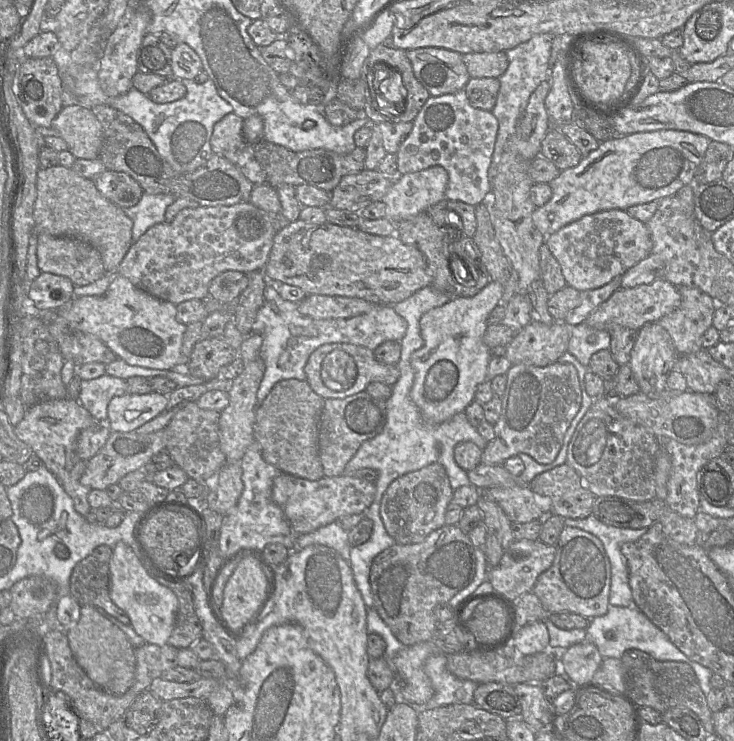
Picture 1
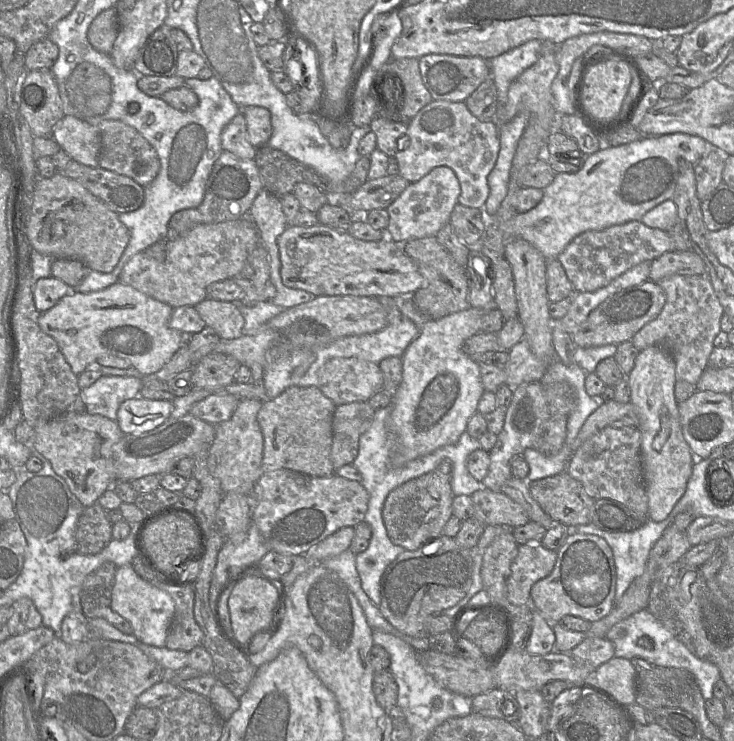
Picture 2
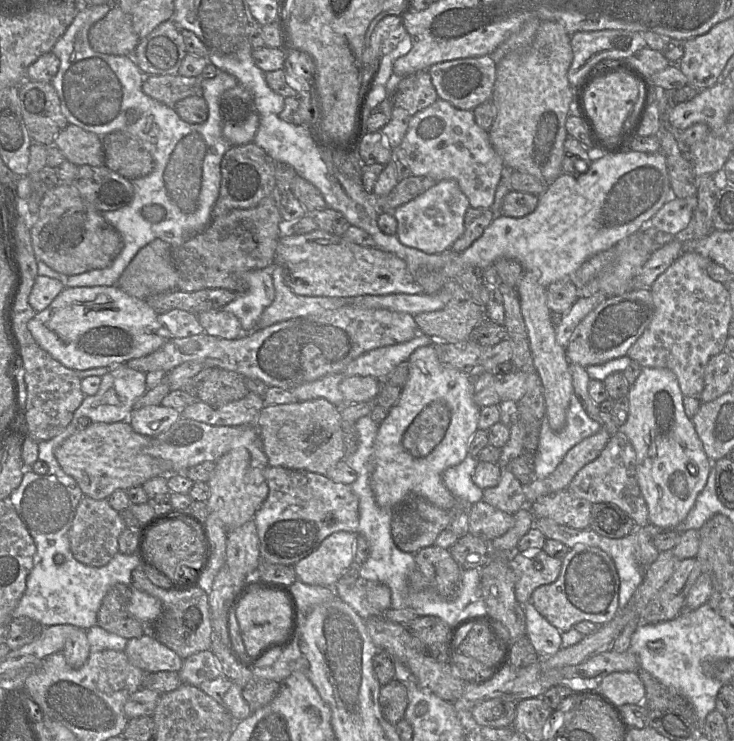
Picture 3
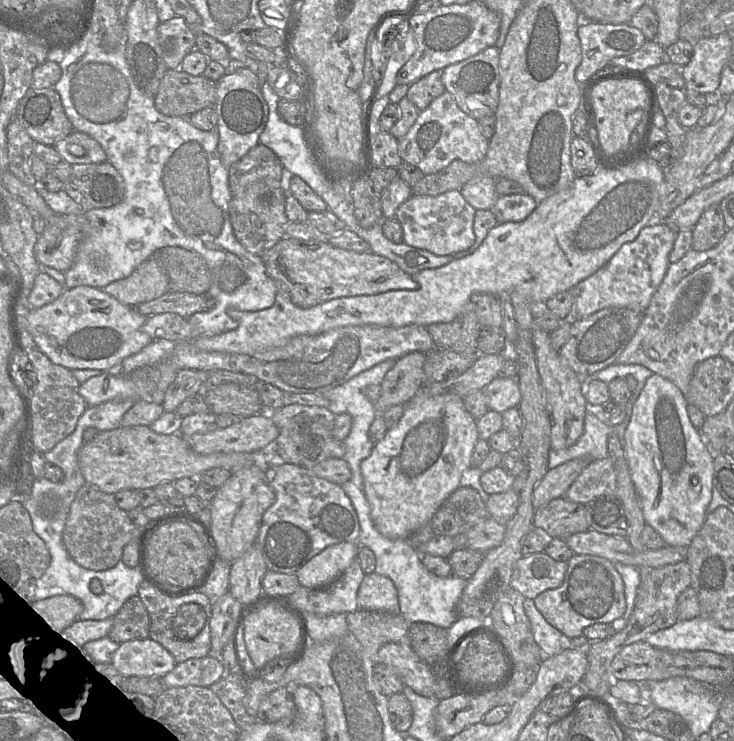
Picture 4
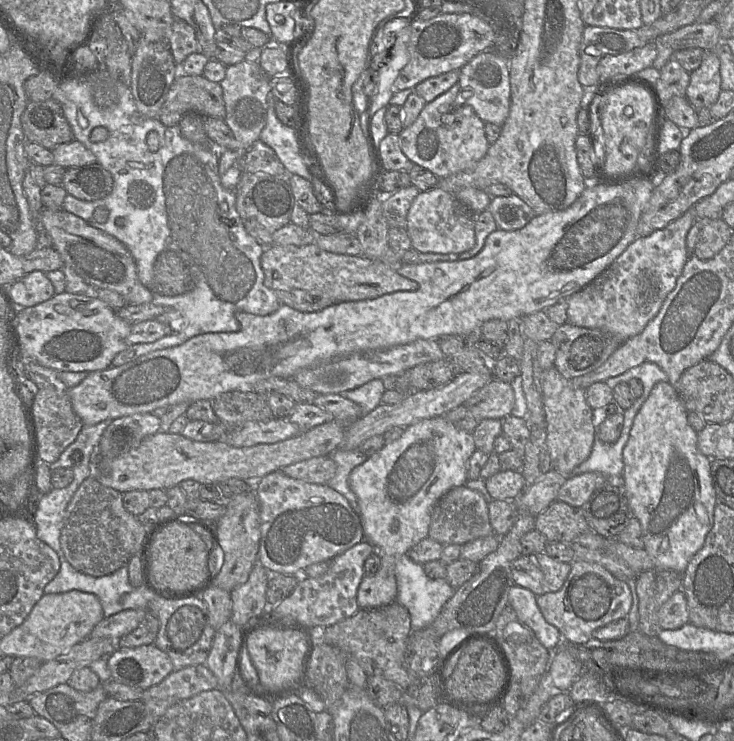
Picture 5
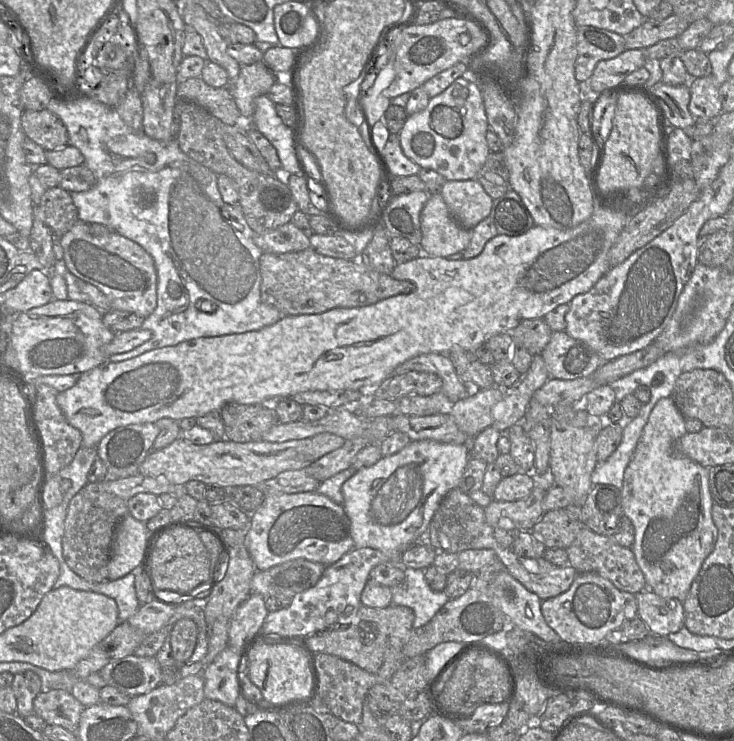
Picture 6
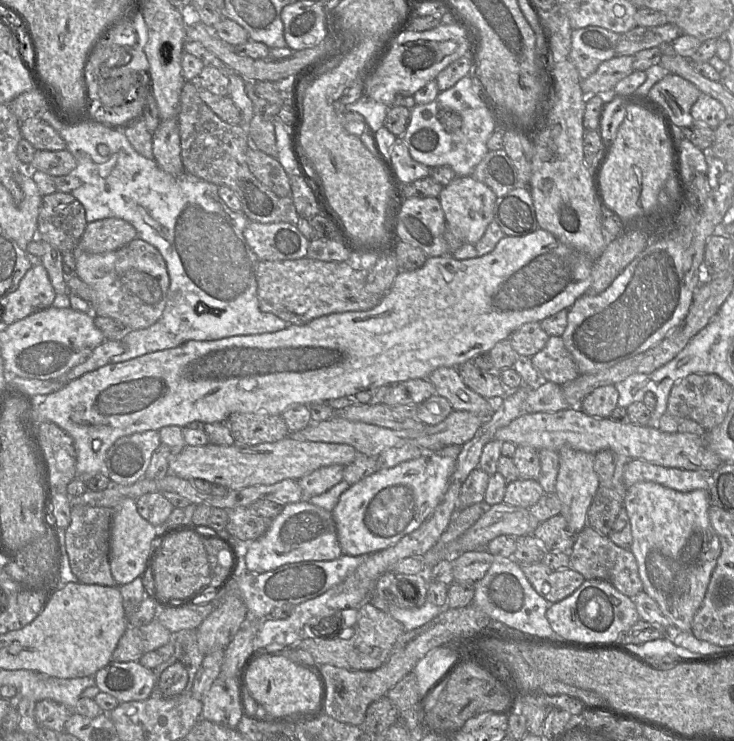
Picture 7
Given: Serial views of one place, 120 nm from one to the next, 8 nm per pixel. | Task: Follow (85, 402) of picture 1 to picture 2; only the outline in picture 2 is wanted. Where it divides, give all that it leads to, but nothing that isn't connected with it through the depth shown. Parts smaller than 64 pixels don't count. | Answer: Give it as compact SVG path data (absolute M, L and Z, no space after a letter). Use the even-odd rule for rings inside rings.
M101 376L89 387L81 389L86 411L116 421L119 406L125 400L140 396L142 379L132 376Z

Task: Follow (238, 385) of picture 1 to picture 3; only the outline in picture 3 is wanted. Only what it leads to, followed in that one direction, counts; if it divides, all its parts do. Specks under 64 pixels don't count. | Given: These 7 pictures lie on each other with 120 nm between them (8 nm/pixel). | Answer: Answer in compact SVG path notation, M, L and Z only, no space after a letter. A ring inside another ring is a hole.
M258 431L256 442L231 450L215 462L214 472L207 482L210 494L206 507L208 513L214 514L227 531L236 529L251 520L266 500L268 485L264 470L268 466Z

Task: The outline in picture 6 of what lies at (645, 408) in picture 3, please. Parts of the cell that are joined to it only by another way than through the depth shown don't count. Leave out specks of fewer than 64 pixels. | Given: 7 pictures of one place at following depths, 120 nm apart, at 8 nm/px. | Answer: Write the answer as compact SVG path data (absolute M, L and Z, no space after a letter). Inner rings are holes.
M672 397L661 398L653 407L634 454L624 472L621 488L624 514L634 527L631 548L642 571L647 589L665 599L684 602L703 562L713 551L718 530L712 520L713 500L709 490L709 468L675 450L675 443L687 433L685 417Z

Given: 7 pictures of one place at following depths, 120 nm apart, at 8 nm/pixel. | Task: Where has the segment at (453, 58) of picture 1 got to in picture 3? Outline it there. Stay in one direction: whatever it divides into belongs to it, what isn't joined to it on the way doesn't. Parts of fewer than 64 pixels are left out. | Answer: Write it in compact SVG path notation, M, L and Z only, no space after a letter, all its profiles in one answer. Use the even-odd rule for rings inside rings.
M484 55L437 63L429 68L429 73L440 99L448 101L458 109L473 111L478 105L492 99L497 64L490 55Z

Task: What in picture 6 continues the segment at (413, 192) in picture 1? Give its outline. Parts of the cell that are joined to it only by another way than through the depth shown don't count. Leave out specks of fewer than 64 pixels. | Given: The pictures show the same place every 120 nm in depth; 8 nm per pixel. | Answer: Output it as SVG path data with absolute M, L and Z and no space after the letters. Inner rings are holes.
M432 192L421 210L420 248L426 255L448 257L463 252L470 244L472 230L462 227L450 214L440 192Z

